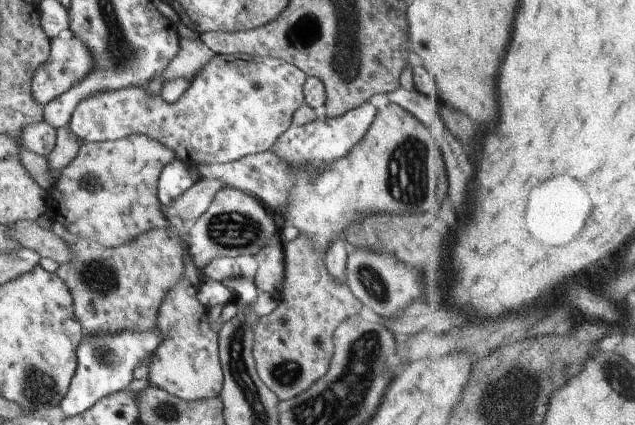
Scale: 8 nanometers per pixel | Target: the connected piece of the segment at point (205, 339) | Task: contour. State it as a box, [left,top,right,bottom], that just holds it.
[148,259,223,401]

